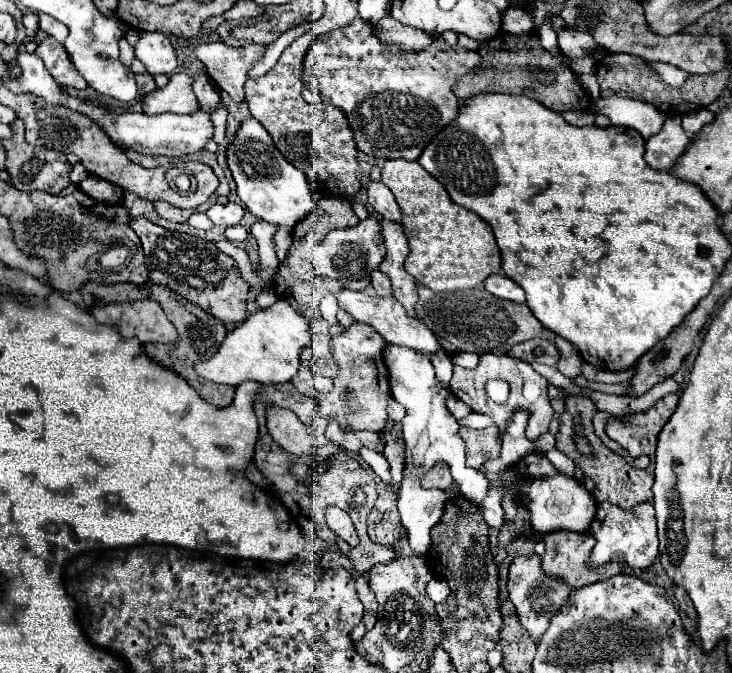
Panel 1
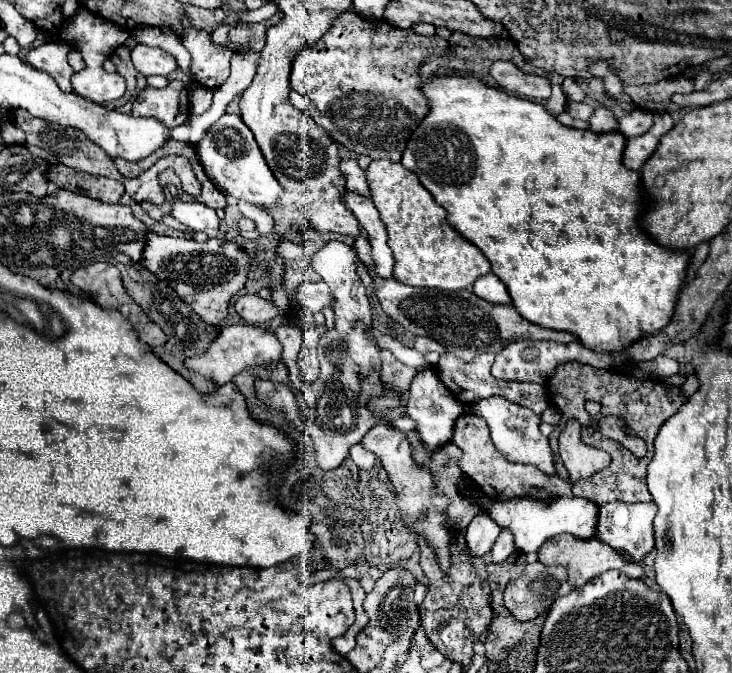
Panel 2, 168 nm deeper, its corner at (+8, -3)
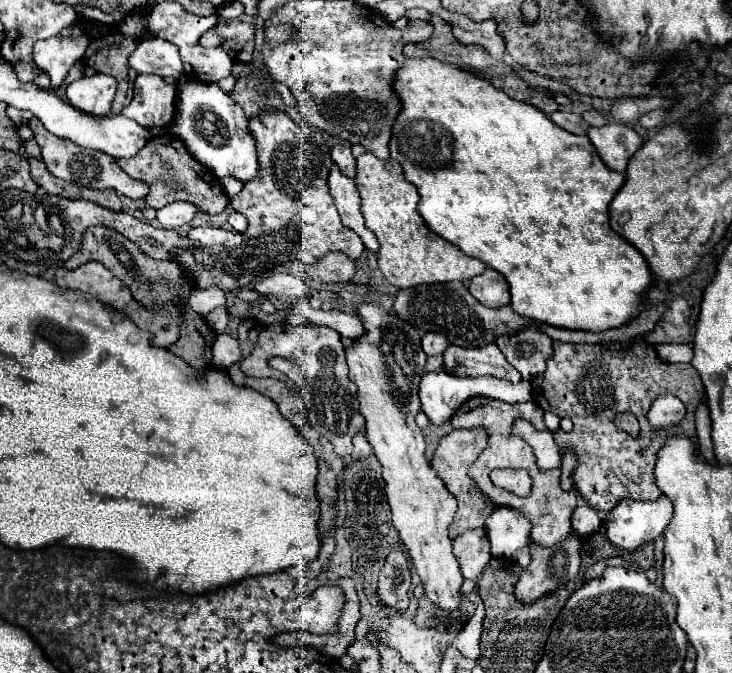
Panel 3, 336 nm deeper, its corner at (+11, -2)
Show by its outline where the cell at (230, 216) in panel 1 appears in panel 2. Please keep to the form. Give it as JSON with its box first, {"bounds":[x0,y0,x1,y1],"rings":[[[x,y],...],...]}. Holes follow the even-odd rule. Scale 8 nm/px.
{"bounds":[172,192,220,230],"rings":[[[172,192],[172,218],[190,230],[212,230],[220,224],[216,212],[196,200],[180,200],[178,192]]]}

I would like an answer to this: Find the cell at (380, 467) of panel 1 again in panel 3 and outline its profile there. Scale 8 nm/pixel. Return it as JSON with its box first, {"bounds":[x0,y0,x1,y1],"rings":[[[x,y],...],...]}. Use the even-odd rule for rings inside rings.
{"bounds":[351,433,371,461],"rings":[[[359,433],[359,435],[353,437],[353,445],[355,445],[355,449],[353,449],[351,457],[353,457],[355,461],[357,461],[357,459],[365,459],[365,457],[369,457],[371,447],[369,447],[369,443],[367,443],[367,439],[365,439],[363,433]]]}

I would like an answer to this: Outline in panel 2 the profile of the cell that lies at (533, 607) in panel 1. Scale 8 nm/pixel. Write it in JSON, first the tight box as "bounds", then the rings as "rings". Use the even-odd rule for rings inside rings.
{"bounds":[504,562,572,620],"rings":[[[536,562],[526,566],[526,574],[508,584],[504,604],[516,620],[532,620],[568,592],[572,592],[572,586],[568,584],[568,570],[564,566],[544,566]]]}

